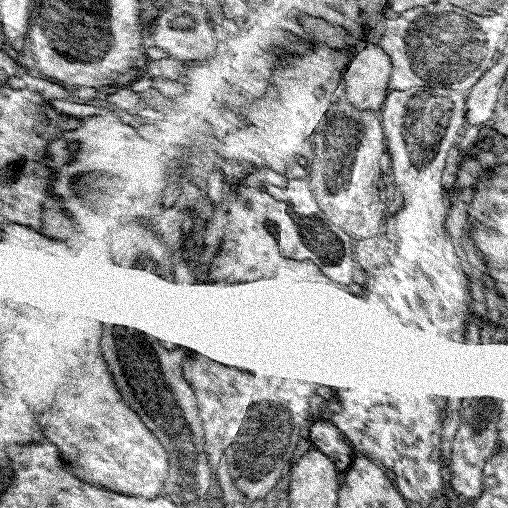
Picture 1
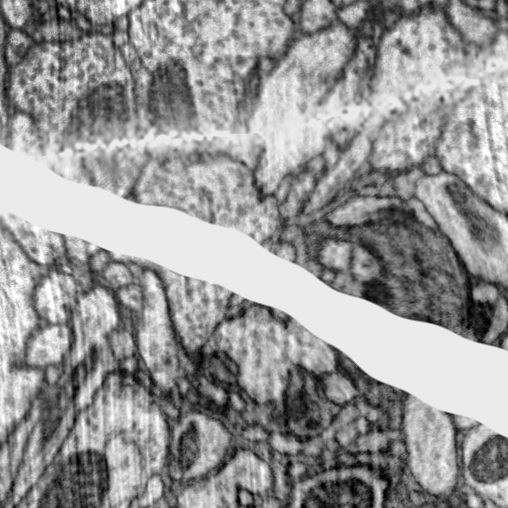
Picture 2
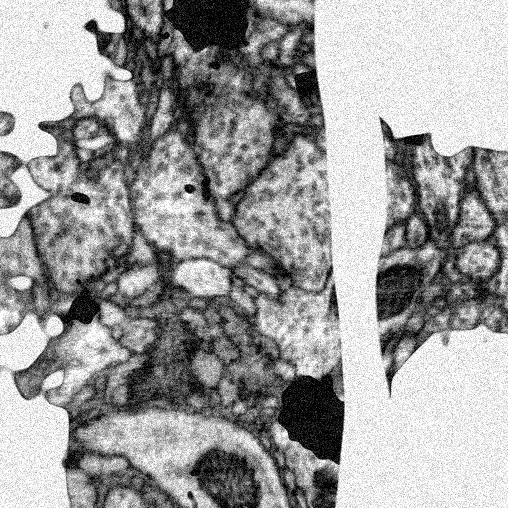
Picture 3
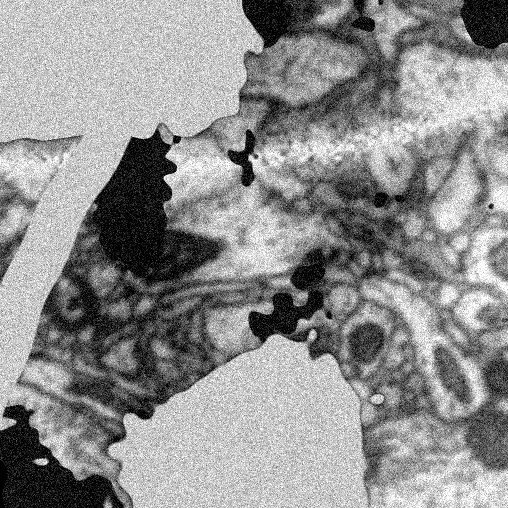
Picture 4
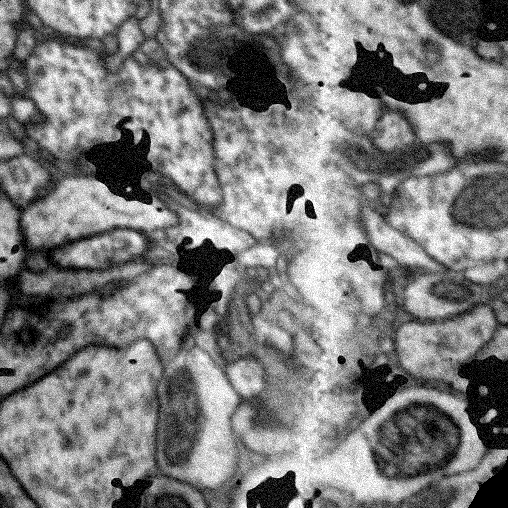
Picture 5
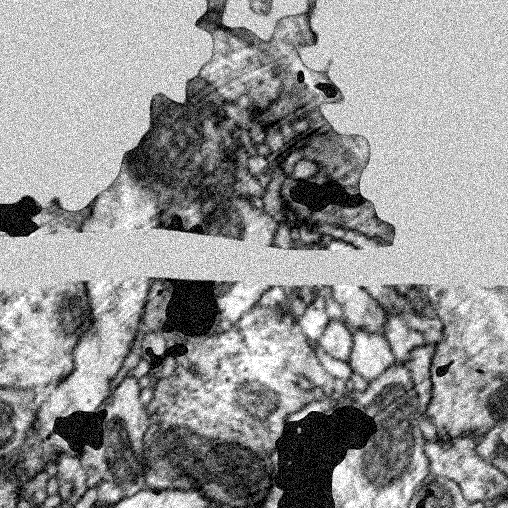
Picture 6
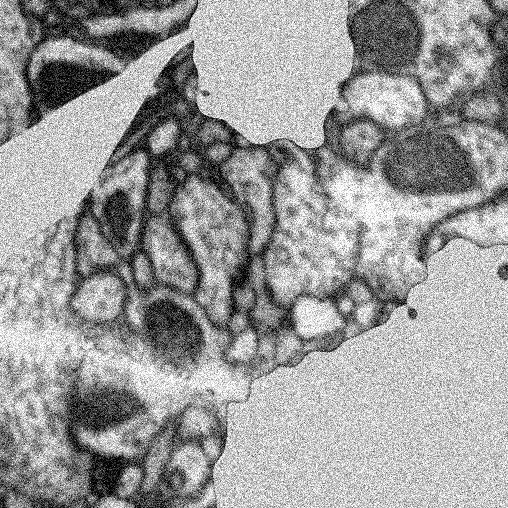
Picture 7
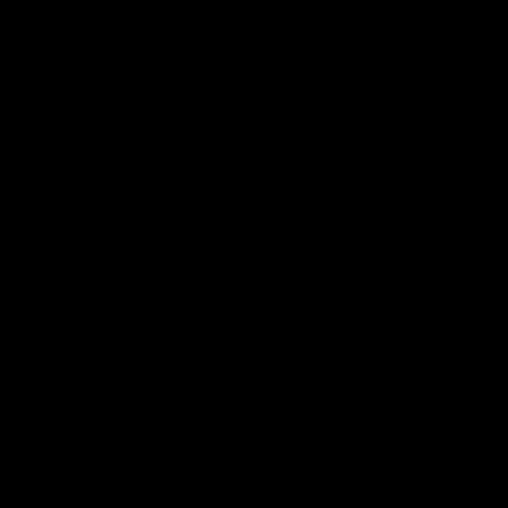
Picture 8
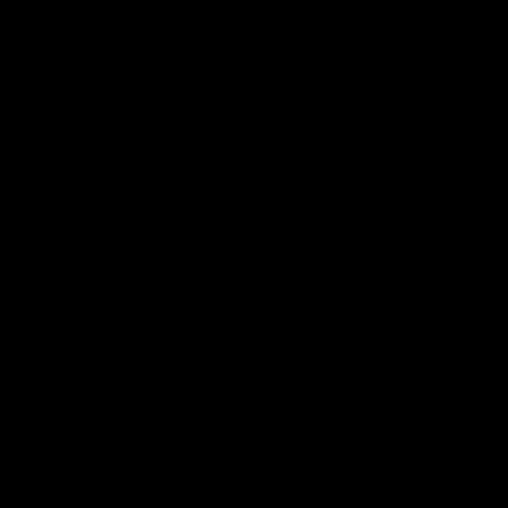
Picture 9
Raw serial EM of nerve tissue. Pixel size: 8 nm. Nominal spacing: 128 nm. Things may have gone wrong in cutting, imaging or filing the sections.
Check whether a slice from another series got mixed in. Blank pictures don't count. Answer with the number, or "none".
6

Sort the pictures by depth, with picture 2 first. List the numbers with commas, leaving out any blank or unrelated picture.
2, 5, 3, 7, 4, 1

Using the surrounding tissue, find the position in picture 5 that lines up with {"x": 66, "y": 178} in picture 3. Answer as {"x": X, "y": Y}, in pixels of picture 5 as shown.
{"x": 110, "y": 289}

